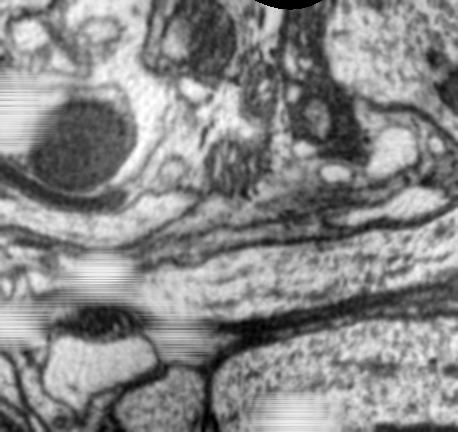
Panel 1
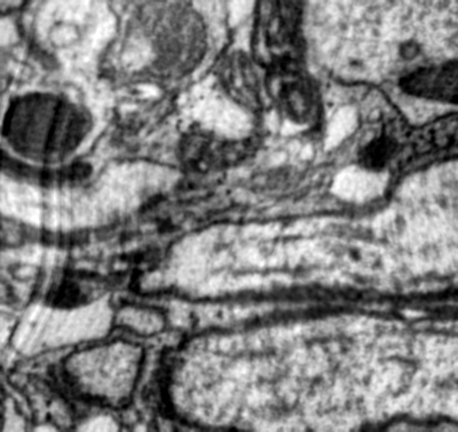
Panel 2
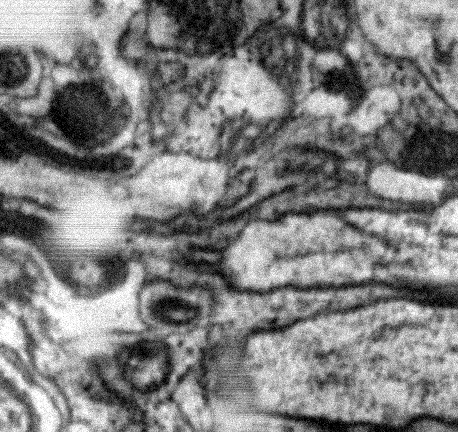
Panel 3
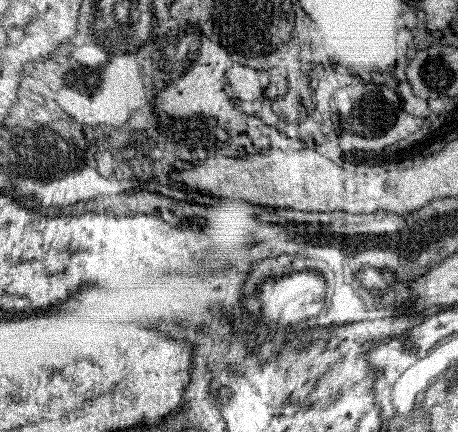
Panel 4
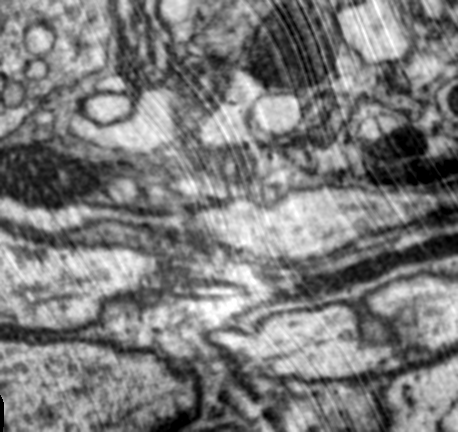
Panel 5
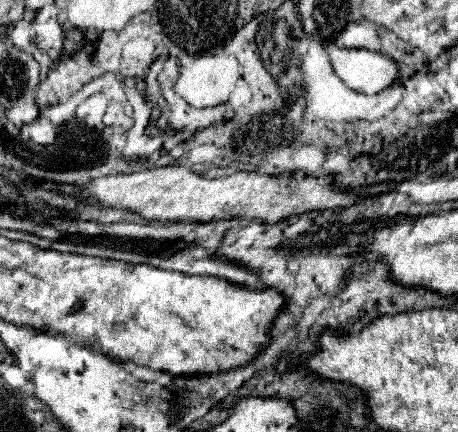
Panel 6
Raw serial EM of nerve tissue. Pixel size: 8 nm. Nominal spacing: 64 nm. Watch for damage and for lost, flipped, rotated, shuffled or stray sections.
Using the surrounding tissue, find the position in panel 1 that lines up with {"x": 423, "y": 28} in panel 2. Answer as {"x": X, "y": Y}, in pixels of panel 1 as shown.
{"x": 438, "y": 33}

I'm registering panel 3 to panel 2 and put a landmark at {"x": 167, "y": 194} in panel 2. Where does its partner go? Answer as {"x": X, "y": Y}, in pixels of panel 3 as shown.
{"x": 207, "y": 188}

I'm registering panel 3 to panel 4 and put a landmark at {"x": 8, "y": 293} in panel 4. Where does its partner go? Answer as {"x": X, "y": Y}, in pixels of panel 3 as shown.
{"x": 448, "y": 279}

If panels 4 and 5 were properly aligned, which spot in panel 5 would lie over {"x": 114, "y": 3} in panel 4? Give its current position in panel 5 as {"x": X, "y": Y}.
{"x": 137, "y": 41}

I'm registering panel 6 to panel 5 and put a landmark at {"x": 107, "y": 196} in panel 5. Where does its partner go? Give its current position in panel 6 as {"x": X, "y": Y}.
{"x": 377, "y": 172}

